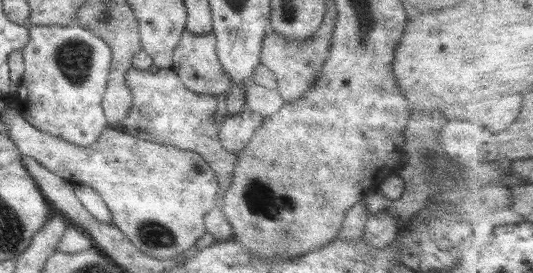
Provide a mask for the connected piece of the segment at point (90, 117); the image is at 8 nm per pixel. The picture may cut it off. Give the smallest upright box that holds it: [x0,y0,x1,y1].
[17,24,112,147]

